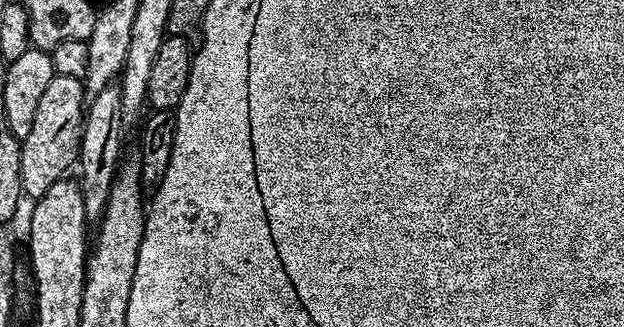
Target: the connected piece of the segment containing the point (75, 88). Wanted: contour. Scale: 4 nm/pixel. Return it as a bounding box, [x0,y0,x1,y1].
[20,74,86,200]

